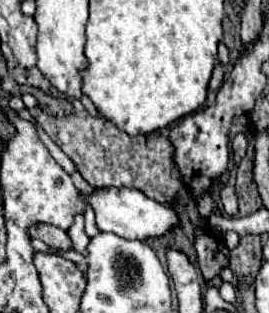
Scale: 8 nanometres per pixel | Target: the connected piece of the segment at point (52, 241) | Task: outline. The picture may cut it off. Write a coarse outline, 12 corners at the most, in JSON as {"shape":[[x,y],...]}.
{"shape":[[35,224],[31,236],[51,248],[71,248],[67,232],[51,224]]}

